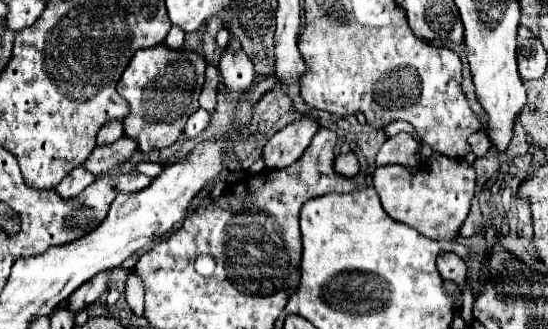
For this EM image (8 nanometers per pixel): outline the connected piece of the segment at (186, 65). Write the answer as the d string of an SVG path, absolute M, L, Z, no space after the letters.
M165 44L139 50L125 68L117 92L129 102L129 116L123 120L125 136L137 140L141 152L165 148L183 136L187 118L199 110L199 92L205 80L205 60L185 48L171 50Z

